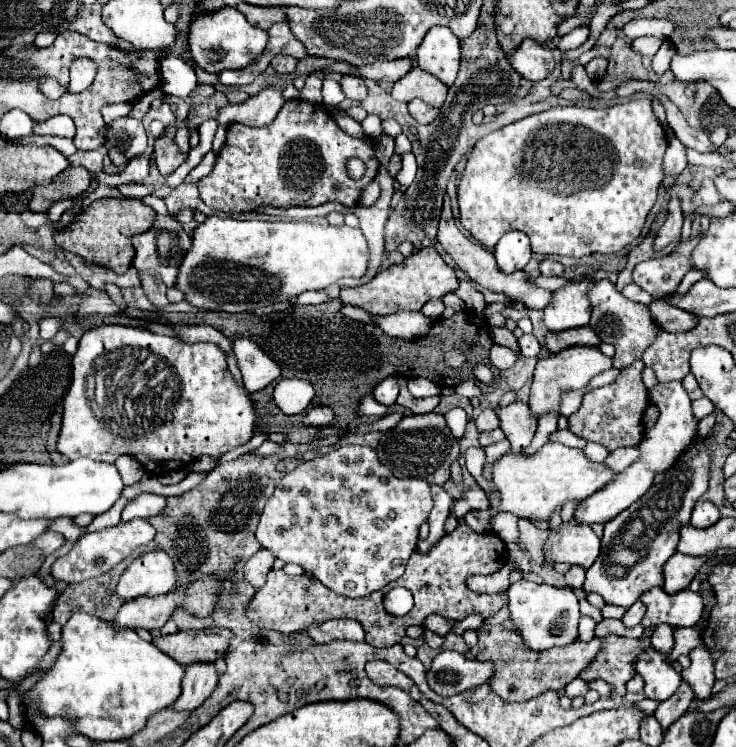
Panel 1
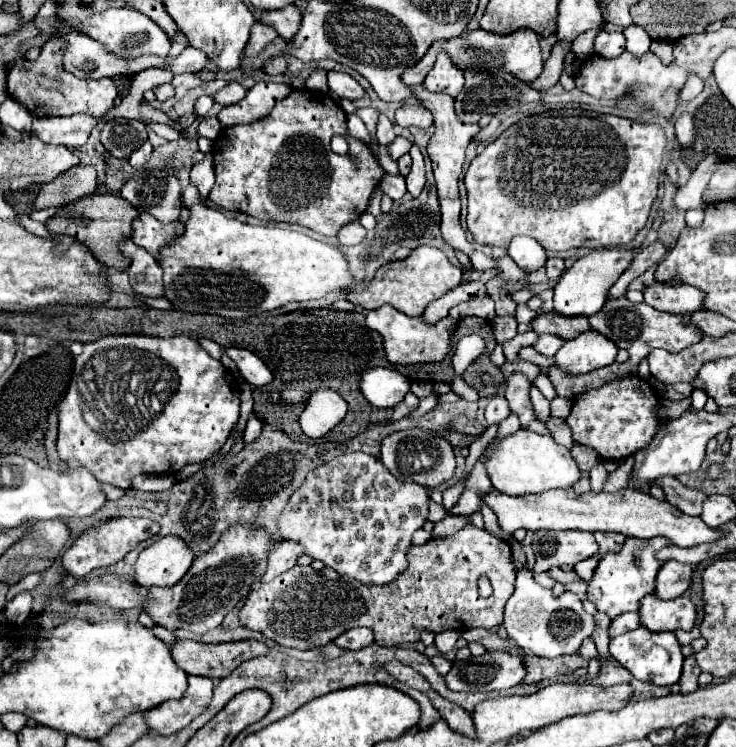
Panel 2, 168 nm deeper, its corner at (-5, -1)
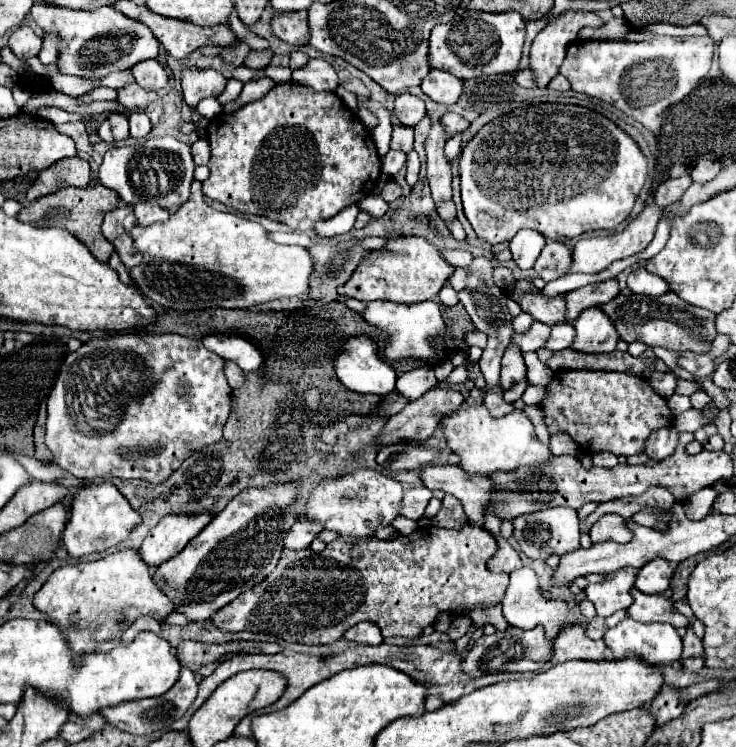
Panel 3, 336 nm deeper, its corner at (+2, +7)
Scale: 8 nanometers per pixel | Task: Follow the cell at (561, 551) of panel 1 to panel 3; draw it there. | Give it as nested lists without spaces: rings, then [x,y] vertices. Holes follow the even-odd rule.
[[[546,508],[530,514],[522,514],[512,520],[514,524],[514,538],[518,540],[522,552],[528,558],[542,558],[546,560],[552,554],[564,556],[566,552],[574,552],[574,548],[580,548],[580,528],[578,528],[578,516],[572,508]]]

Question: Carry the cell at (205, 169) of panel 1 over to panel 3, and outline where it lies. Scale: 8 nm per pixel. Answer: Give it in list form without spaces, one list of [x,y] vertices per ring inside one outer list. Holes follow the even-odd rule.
[[[194,180],[190,198],[170,216],[170,220],[132,228],[130,236],[134,238],[136,250],[140,250],[144,258],[138,268],[130,270],[130,276],[144,296],[164,308],[184,312],[202,308],[252,308],[276,298],[308,294],[310,274],[314,272],[314,260],[308,248],[276,244],[262,224],[214,210],[204,202],[200,188],[202,184]]]

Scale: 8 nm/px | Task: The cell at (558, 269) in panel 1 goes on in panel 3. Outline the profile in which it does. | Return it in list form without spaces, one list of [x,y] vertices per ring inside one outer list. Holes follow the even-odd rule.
[[[548,242],[542,248],[542,252],[534,264],[534,270],[544,282],[550,282],[550,280],[564,276],[568,272],[570,264],[572,264],[570,248],[562,242]]]

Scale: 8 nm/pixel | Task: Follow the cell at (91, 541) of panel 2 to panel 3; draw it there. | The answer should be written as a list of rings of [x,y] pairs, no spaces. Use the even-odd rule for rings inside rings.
[[[98,484],[84,488],[76,494],[70,510],[70,520],[66,524],[62,542],[66,552],[72,558],[88,556],[94,552],[104,552],[128,538],[128,534],[142,522],[138,510],[130,506],[130,502],[118,492],[114,484]]]

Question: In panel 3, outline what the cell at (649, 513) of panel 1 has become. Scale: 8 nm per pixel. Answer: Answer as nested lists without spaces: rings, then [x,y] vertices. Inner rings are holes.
[[[622,568],[610,576],[604,576],[604,582],[588,584],[584,588],[586,598],[596,606],[598,616],[606,618],[616,610],[628,608],[632,604],[630,590],[634,588],[636,574],[636,568]]]

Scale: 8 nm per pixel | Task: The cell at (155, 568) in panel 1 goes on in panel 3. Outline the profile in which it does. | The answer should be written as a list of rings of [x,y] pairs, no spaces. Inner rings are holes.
[[[208,512],[200,514],[200,516],[184,516],[184,514],[170,514],[166,518],[162,518],[152,530],[150,534],[144,538],[138,554],[142,556],[142,560],[152,566],[158,568],[160,564],[164,564],[166,560],[174,558],[176,554],[180,554],[184,550],[184,546],[200,534],[200,530],[210,522]]]

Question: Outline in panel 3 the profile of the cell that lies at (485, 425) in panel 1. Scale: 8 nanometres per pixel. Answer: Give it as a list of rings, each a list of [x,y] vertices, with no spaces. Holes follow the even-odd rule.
[[[478,256],[478,258],[474,258],[474,262],[468,270],[462,270],[462,268],[454,270],[454,274],[450,278],[450,286],[454,290],[458,290],[460,302],[464,304],[466,312],[470,314],[474,326],[480,332],[488,334],[488,346],[484,348],[484,354],[478,364],[486,378],[488,388],[498,388],[500,386],[500,360],[502,360],[502,354],[508,348],[508,342],[512,336],[512,318],[506,308],[506,294],[492,282],[492,270],[494,270],[494,262]]]

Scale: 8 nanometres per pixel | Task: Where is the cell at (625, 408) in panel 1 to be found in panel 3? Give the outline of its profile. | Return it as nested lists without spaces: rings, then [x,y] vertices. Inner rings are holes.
[[[558,372],[548,384],[548,396],[542,402],[542,410],[550,434],[554,434],[556,430],[570,434],[572,440],[580,446],[580,450],[586,454],[640,454],[652,430],[672,424],[672,414],[666,406],[666,400],[658,396],[644,378],[626,372]]]

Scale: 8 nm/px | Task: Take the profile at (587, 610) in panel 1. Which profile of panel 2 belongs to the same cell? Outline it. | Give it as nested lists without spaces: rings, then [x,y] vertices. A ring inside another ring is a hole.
[[[639,626],[637,630],[631,630],[627,634],[611,638],[611,642],[609,642],[609,654],[623,668],[627,668],[637,680],[653,682],[657,686],[673,686],[673,684],[679,682],[681,666],[683,666],[683,654],[681,654],[681,644],[677,642],[677,638],[675,638],[673,632],[653,634],[645,626]]]

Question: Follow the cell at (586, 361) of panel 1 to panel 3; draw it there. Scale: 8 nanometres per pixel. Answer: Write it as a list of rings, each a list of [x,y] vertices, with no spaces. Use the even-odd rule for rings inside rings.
[[[586,308],[578,320],[574,320],[576,338],[572,342],[572,350],[586,352],[586,354],[600,354],[600,352],[614,352],[618,342],[618,332],[610,318],[602,314],[600,308]]]

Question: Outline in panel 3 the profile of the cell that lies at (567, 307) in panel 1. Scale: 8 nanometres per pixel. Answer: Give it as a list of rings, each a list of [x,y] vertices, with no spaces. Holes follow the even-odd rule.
[[[648,202],[646,208],[640,212],[640,216],[636,220],[632,220],[622,232],[616,232],[614,236],[598,236],[598,238],[578,240],[574,250],[572,250],[572,266],[570,266],[568,274],[600,274],[612,262],[624,260],[628,256],[634,256],[634,254],[642,252],[654,238],[654,228],[660,220],[660,214],[662,214],[662,206],[658,206],[654,202]]]

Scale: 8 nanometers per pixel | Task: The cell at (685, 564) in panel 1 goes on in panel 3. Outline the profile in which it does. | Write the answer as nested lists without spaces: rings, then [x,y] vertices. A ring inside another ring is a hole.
[[[658,558],[640,568],[634,586],[644,594],[662,594],[668,590],[672,574],[674,574],[672,564],[668,560]]]

